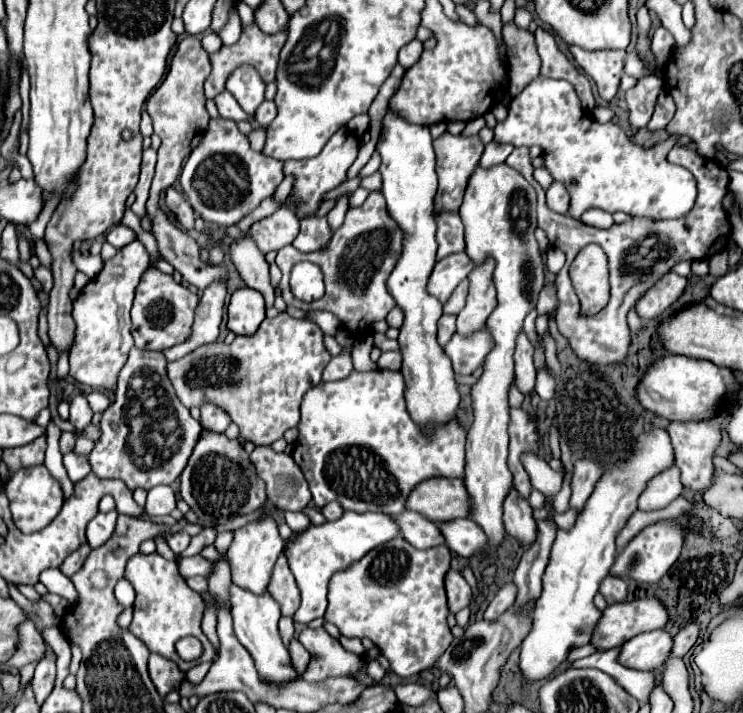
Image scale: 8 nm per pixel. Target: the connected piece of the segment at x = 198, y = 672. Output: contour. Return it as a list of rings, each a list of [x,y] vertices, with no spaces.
[[[205,662],[205,664],[197,664],[195,668],[191,668],[189,672],[187,672],[187,680],[191,680],[193,684],[197,684],[199,680],[203,680],[203,676],[207,674],[207,670],[211,668],[211,664],[209,662]]]

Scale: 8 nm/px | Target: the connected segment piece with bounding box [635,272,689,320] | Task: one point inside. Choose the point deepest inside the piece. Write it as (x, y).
(671, 288)

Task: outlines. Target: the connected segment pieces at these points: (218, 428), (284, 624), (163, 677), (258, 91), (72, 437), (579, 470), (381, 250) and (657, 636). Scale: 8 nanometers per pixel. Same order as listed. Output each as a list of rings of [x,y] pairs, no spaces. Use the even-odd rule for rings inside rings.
[[[209,402],[209,404],[201,406],[201,426],[203,428],[211,428],[215,432],[225,432],[229,424],[231,424],[229,414],[223,408],[219,408],[217,404]]]
[[[281,616],[281,620],[279,620],[279,630],[281,630],[281,638],[283,638],[283,642],[285,642],[285,646],[289,644],[289,640],[293,638],[293,634],[295,634],[295,628],[293,628],[293,620],[287,616]]]
[[[161,654],[149,656],[149,674],[161,696],[175,690],[179,686],[179,680],[183,680],[183,676],[185,676],[175,662],[167,660]]]
[[[251,66],[237,68],[235,74],[227,80],[227,90],[243,106],[245,112],[255,112],[257,106],[265,100],[265,84]]]
[[[63,432],[63,434],[61,434],[61,440],[59,440],[61,454],[69,454],[69,452],[73,452],[75,442],[77,442],[77,434],[75,434],[75,432]]]
[[[577,460],[573,464],[573,476],[571,476],[571,484],[569,484],[571,486],[569,508],[581,512],[599,478],[601,478],[599,464],[595,464],[591,460]]]
[[[371,192],[367,200],[347,212],[343,226],[333,234],[329,246],[323,252],[303,254],[293,246],[285,246],[277,252],[277,266],[283,272],[281,290],[287,306],[295,306],[301,310],[327,310],[335,314],[343,328],[349,332],[365,332],[371,322],[383,320],[393,308],[393,296],[387,290],[387,278],[393,272],[393,264],[397,264],[403,248],[403,232],[397,222],[389,216],[385,198],[379,192]],[[309,260],[321,266],[325,274],[325,296],[313,302],[303,302],[293,296],[289,288],[289,272],[301,262]]]
[[[651,630],[627,640],[621,646],[621,664],[635,670],[657,670],[673,650],[673,636],[667,630]]]

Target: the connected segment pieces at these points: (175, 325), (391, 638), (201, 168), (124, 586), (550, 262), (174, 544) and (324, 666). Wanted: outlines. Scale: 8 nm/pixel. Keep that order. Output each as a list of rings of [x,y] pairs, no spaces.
[[[147,268],[135,292],[135,302],[131,308],[133,338],[137,348],[145,350],[165,350],[187,342],[191,336],[191,326],[195,318],[195,308],[199,306],[199,296],[189,288],[177,284],[173,276],[159,272],[157,268]]]
[[[397,536],[331,578],[325,620],[335,624],[343,636],[373,640],[391,662],[391,670],[403,678],[429,670],[453,640],[447,626],[449,606],[443,588],[449,562],[451,552],[447,546],[417,550]]]
[[[215,118],[207,136],[183,164],[179,182],[191,208],[213,226],[233,226],[247,216],[259,202],[275,192],[285,178],[283,162],[255,152],[233,120]]]
[[[121,578],[121,580],[117,582],[117,586],[115,586],[115,596],[117,596],[117,600],[119,600],[119,604],[121,604],[123,608],[133,606],[133,602],[135,602],[135,598],[133,598],[133,586],[131,586],[125,578]]]
[[[549,248],[547,250],[547,268],[557,274],[565,264],[565,254],[559,248]]]
[[[175,532],[175,534],[169,534],[167,536],[167,544],[169,544],[169,548],[175,554],[181,554],[189,546],[189,540],[191,540],[191,536],[185,534],[185,532]]]
[[[305,628],[299,634],[299,642],[305,646],[305,650],[311,654],[307,670],[301,674],[305,682],[319,684],[327,678],[335,676],[349,676],[353,678],[359,670],[365,670],[369,678],[375,682],[381,682],[383,676],[387,674],[377,660],[365,662],[363,656],[357,656],[353,652],[347,652],[337,638],[329,636],[325,628]]]

